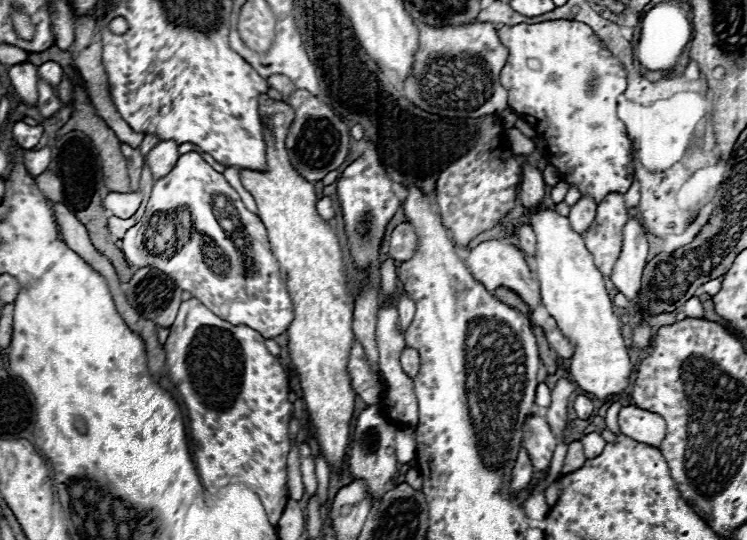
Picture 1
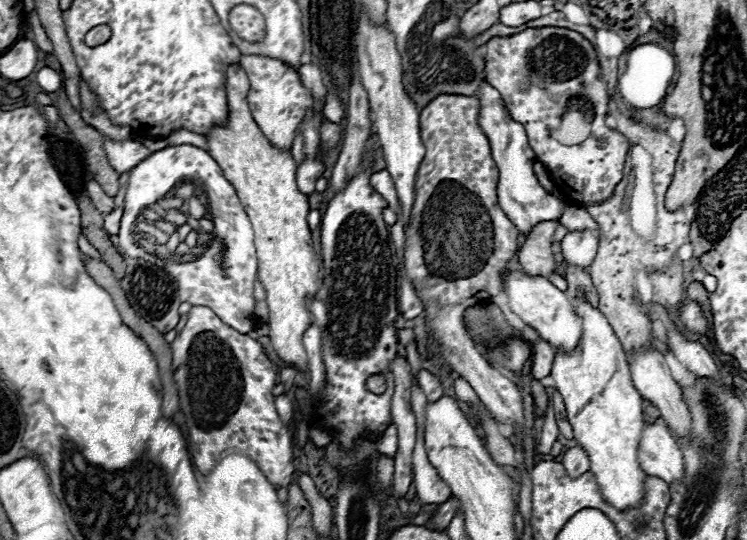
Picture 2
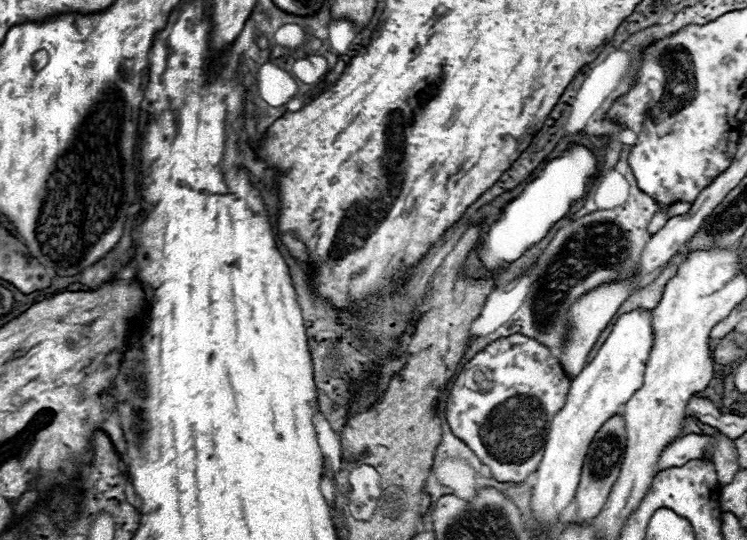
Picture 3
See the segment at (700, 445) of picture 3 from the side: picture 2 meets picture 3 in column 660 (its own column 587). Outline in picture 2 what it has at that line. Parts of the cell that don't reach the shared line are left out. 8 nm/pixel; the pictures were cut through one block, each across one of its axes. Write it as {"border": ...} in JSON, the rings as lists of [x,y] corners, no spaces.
{"border":[[[574,446],[574,448],[566,450],[562,456],[562,464],[568,470],[568,474],[574,478],[590,470],[590,460],[588,460],[588,454],[582,446]]]}

